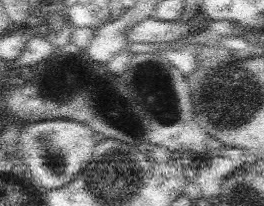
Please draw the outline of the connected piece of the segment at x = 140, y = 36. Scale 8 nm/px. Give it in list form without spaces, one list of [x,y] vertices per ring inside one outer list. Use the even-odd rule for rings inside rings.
[[[147,17],[135,25],[129,27],[125,33],[125,45],[131,43],[167,43],[175,41],[183,35],[187,35],[191,29],[189,23],[179,23],[179,21],[159,21],[155,17]]]

